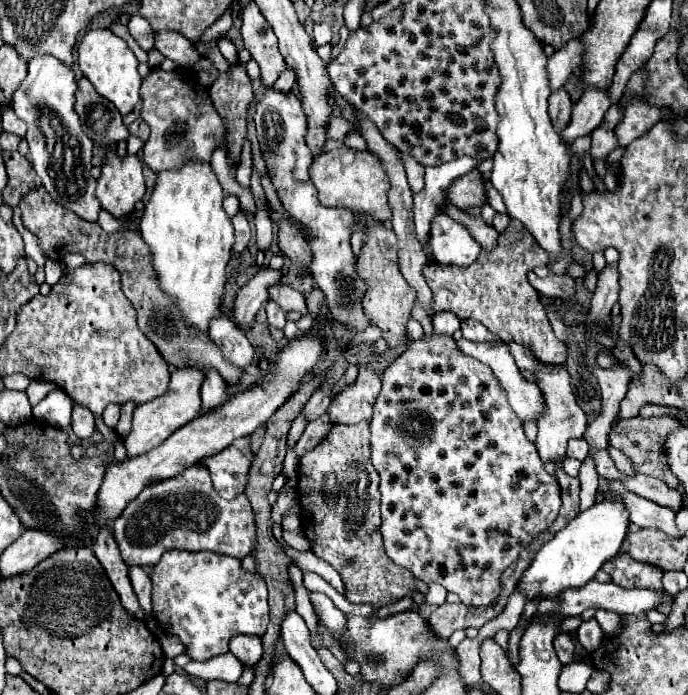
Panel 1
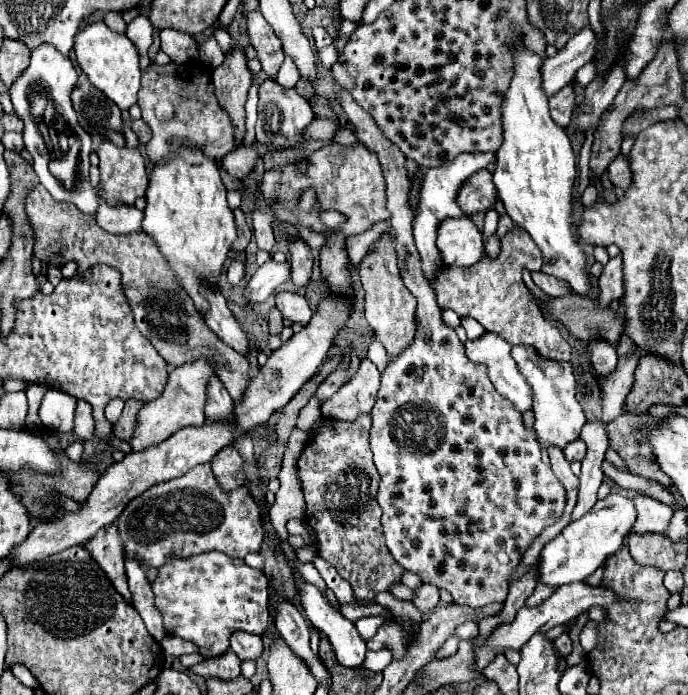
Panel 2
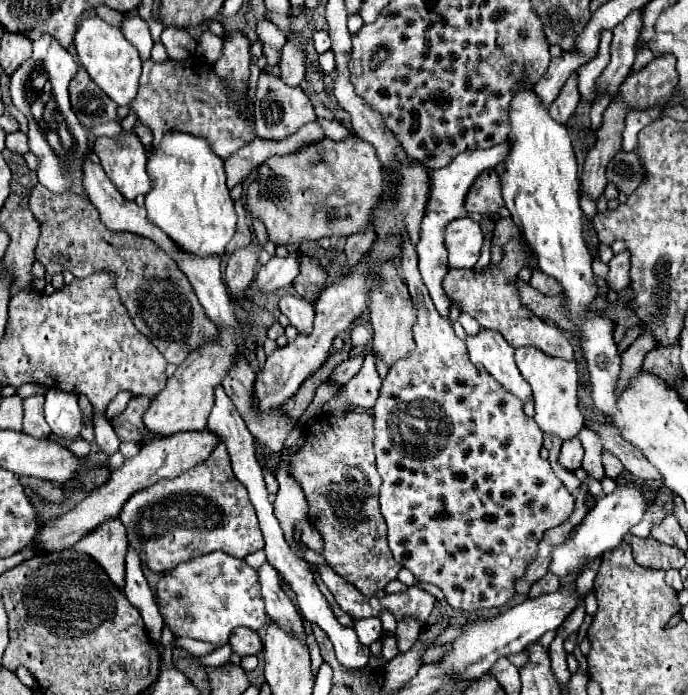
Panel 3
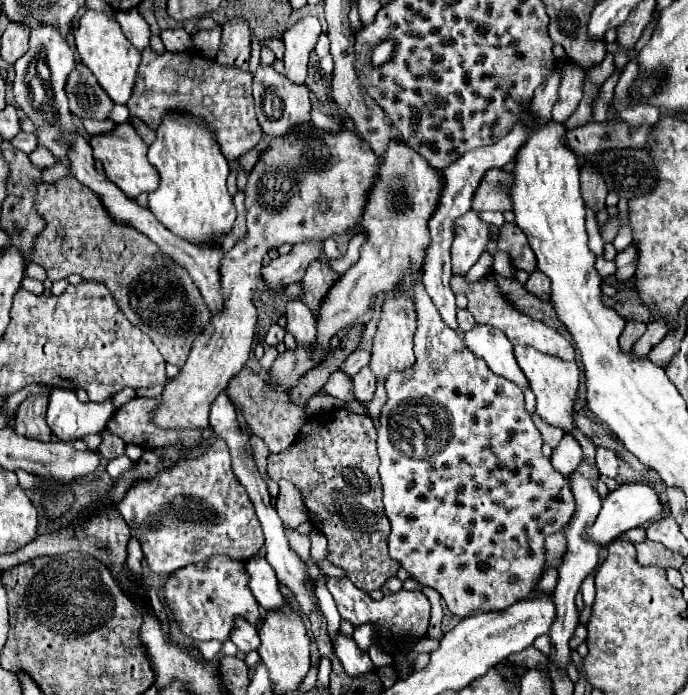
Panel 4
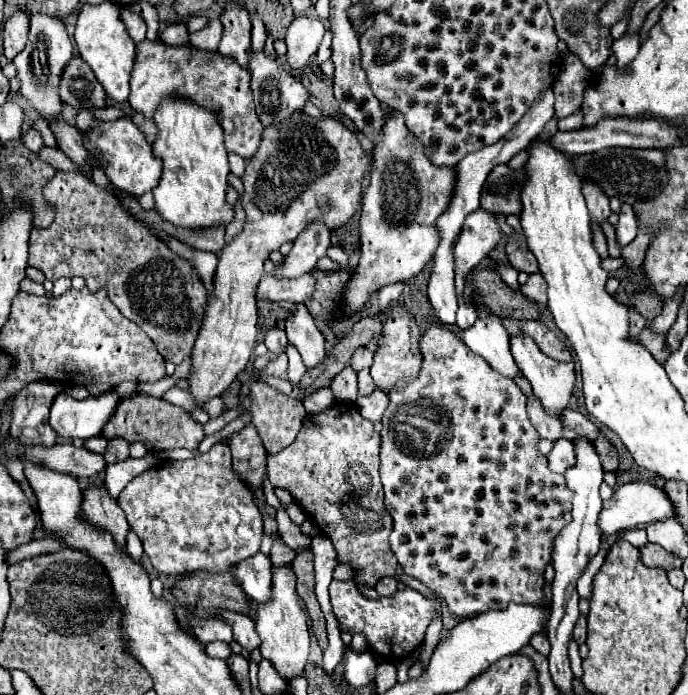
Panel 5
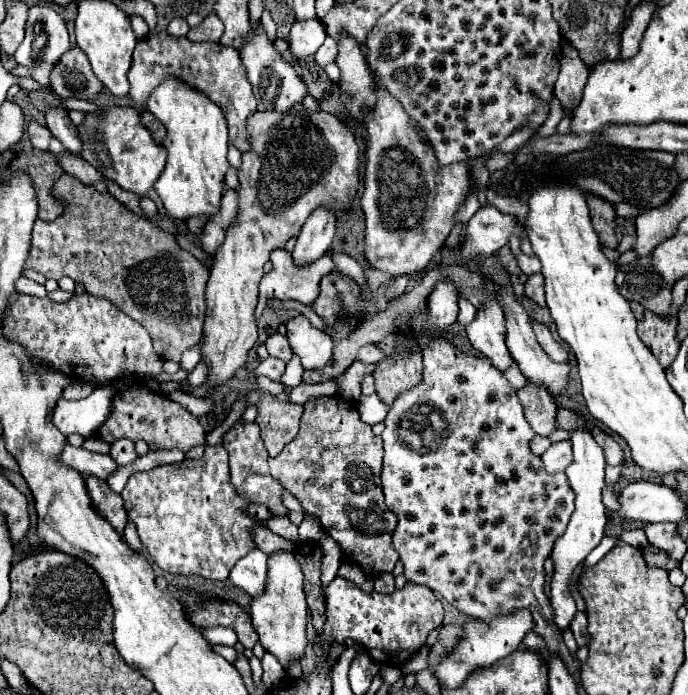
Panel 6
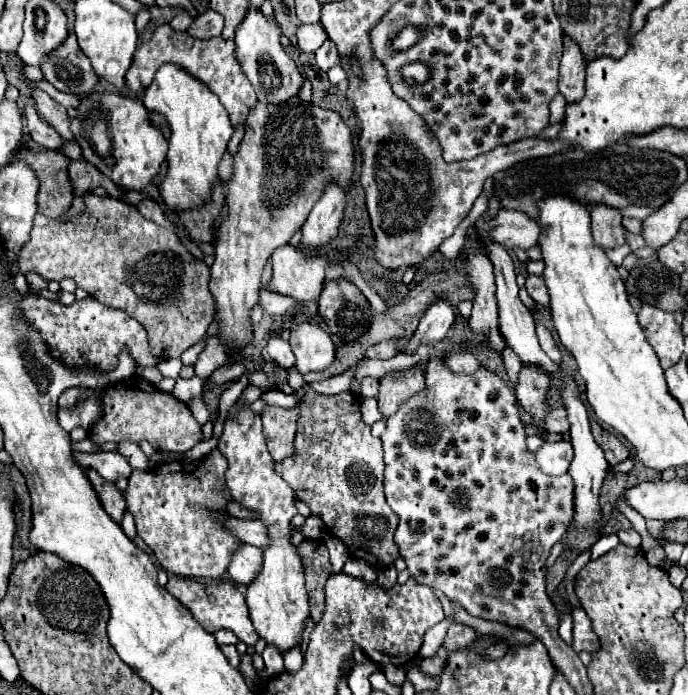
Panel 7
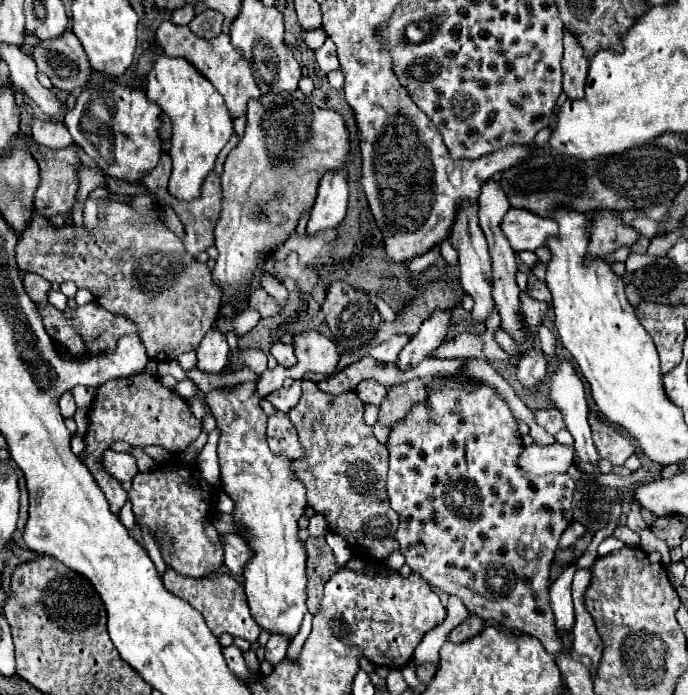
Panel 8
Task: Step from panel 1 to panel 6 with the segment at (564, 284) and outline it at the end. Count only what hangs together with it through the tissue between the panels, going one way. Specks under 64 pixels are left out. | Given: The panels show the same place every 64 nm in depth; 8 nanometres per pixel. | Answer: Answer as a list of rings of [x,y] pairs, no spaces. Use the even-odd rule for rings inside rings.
[[[532,274],[528,278],[528,282],[524,284],[524,294],[534,300],[536,304],[540,304],[542,308],[546,306],[546,296],[544,296],[544,280],[542,274]]]

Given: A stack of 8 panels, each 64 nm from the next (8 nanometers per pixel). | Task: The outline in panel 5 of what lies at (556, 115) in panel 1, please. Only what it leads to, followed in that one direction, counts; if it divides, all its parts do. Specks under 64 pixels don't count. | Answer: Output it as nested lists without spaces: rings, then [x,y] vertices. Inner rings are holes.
[[[570,52],[562,56],[562,68],[554,82],[554,94],[556,94],[556,118],[562,120],[582,106],[582,94],[588,86],[590,70],[576,60]]]

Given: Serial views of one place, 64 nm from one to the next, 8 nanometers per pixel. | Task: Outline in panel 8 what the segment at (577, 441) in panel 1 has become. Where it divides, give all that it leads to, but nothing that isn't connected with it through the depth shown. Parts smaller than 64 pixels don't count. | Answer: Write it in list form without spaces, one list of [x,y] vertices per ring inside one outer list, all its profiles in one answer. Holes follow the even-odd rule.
[[[548,444],[548,446],[528,446],[520,456],[520,468],[536,474],[558,472],[564,474],[574,462],[574,448],[566,444]]]

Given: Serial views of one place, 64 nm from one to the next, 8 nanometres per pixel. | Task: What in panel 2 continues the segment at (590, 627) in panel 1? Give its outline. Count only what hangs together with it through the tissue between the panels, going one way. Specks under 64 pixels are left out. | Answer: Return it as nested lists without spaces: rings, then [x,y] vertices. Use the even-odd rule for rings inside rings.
[[[590,620],[580,632],[580,644],[586,652],[590,652],[596,646],[596,642],[598,642],[598,628],[596,628],[596,622]]]

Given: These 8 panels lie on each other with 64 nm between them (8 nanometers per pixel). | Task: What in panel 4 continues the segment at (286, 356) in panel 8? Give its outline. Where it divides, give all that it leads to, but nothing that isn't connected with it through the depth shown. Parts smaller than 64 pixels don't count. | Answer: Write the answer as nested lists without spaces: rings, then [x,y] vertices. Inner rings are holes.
[[[272,324],[270,330],[268,330],[268,334],[266,334],[266,344],[276,346],[276,344],[282,342],[282,340],[284,340],[284,328],[278,326],[278,324]]]

